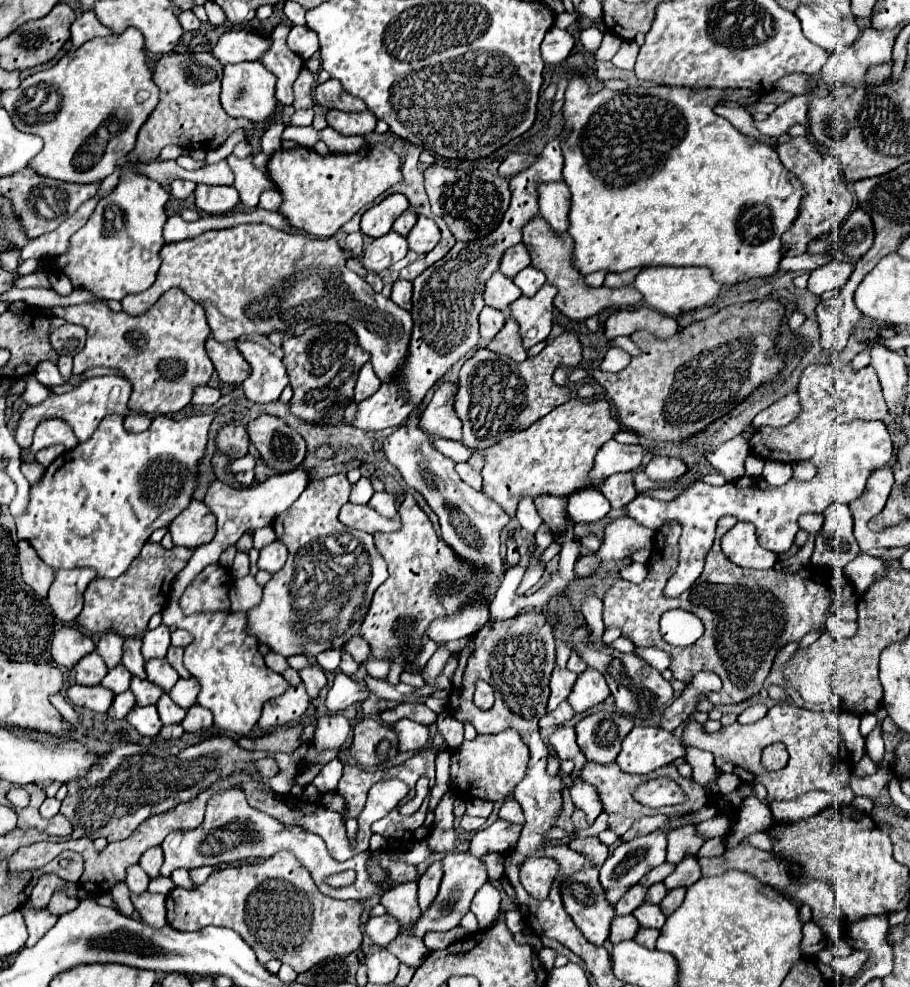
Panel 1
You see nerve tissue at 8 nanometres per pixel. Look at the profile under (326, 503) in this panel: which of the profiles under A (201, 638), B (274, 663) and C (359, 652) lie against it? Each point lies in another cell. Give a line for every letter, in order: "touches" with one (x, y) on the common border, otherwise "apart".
A: touches (247, 632)
B: touches (279, 653)
C: touches (349, 638)

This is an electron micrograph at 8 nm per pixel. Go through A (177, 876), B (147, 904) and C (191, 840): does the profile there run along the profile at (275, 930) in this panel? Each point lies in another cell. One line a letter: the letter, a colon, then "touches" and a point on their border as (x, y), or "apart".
A: touches (185, 888)
B: touches (166, 910)
C: touches (308, 872)

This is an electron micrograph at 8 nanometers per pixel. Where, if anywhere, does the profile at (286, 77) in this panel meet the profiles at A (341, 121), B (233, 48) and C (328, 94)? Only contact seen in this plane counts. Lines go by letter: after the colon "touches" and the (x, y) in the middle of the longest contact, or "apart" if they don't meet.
A: apart
B: touches (267, 48)
C: apart

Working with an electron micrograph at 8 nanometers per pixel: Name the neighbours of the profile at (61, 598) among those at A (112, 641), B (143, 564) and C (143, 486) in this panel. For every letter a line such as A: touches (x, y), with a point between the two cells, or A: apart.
A: apart
B: touches (83, 600)
C: touches (79, 568)

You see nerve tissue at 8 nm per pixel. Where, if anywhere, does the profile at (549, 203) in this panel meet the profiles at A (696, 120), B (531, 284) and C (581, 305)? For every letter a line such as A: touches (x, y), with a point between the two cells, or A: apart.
A: touches (570, 203)
B: apart
C: touches (550, 225)

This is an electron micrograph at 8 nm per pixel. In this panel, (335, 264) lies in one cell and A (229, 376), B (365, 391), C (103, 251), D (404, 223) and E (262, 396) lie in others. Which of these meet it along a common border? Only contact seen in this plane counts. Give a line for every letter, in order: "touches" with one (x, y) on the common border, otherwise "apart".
A: touches (221, 341)
B: touches (375, 372)
C: touches (154, 279)
D: apart
E: touches (240, 338)

